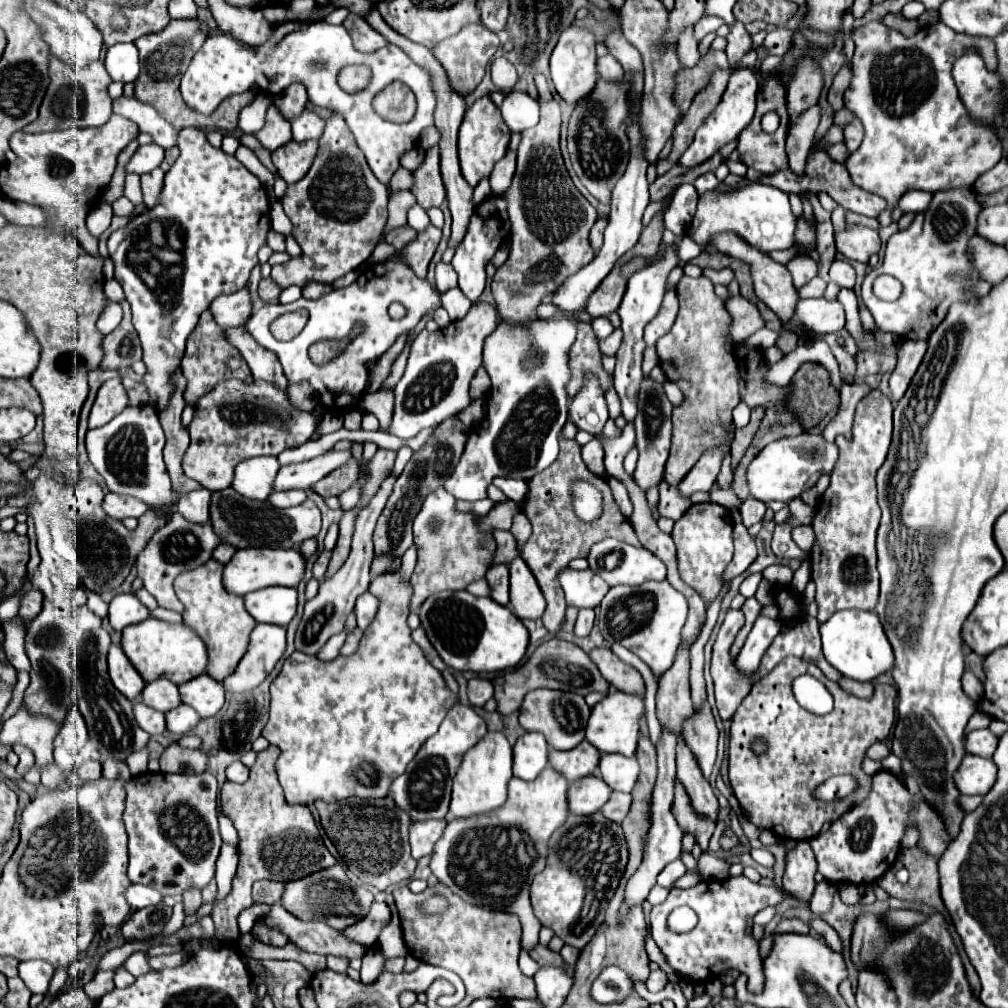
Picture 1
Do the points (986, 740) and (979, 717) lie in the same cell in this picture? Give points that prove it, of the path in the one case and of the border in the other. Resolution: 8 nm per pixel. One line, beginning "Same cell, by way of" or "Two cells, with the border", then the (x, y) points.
Two cells, with the border (965, 737), (967, 736), (967, 734), (969, 734), (969, 732), (973, 732), (973, 730), (982, 730), (985, 728), (989, 728)

